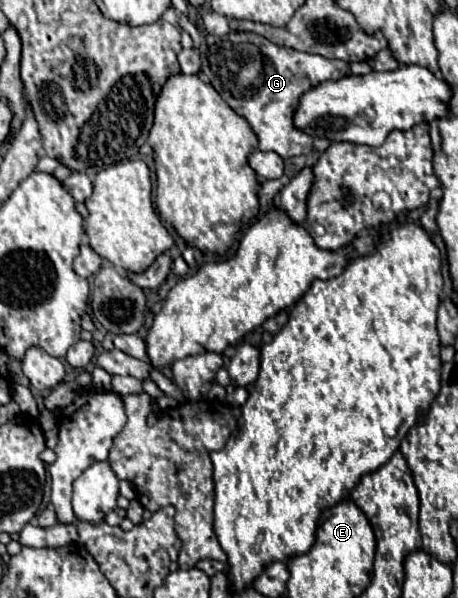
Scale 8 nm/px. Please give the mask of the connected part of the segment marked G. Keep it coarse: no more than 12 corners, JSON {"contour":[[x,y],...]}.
{"contour":[[207,34],[201,74],[243,116],[259,150],[313,152],[293,124],[305,92],[349,64]]}

